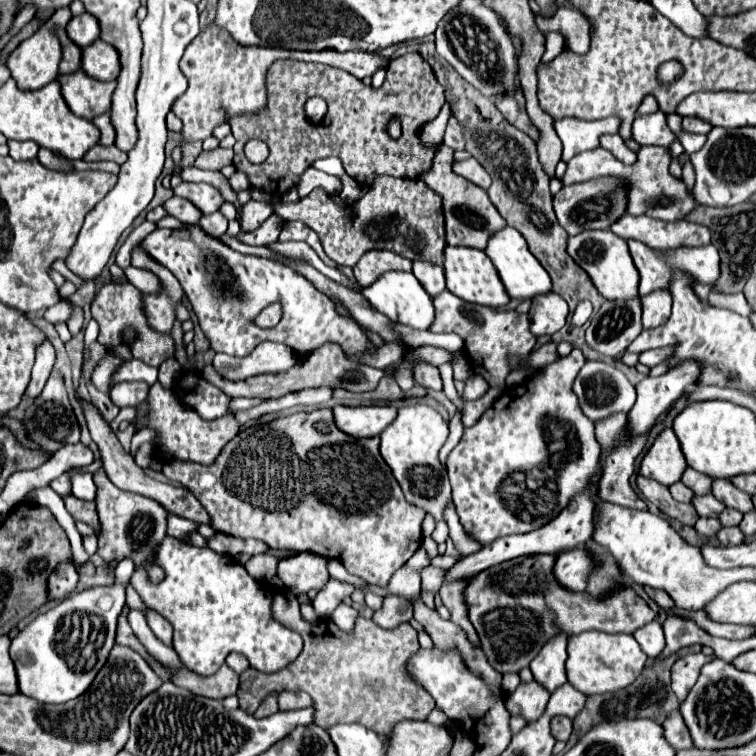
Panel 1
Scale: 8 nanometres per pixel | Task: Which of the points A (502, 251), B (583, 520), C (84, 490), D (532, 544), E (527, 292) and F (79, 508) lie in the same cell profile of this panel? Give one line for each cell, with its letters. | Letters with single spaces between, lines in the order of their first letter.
A E
B D
C
F

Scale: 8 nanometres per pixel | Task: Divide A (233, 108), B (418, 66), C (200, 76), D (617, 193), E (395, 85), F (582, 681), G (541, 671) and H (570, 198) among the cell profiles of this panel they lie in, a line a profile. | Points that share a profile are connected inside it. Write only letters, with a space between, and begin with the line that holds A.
A C
B E
D H
F
G

